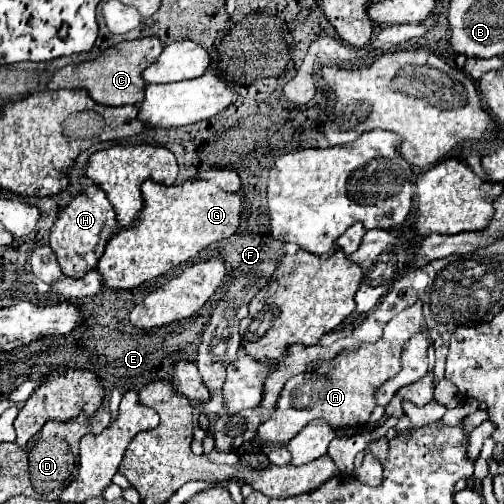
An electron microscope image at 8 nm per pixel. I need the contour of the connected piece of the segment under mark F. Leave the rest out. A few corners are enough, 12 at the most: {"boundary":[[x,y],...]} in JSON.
{"boundary":[[242,199],[234,235],[200,259],[226,263],[196,363],[210,395],[238,357],[240,319],[268,283],[282,243],[266,201]]}

